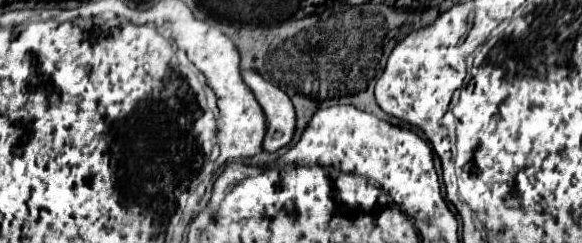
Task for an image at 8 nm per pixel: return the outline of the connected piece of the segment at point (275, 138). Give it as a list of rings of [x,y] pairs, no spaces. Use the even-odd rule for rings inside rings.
[[[243,69],[241,75],[243,75],[243,83],[251,89],[267,119],[263,149],[273,153],[285,147],[291,141],[295,129],[295,109],[291,105],[291,99],[279,87],[263,81],[263,77],[259,77],[259,73],[255,71]]]

